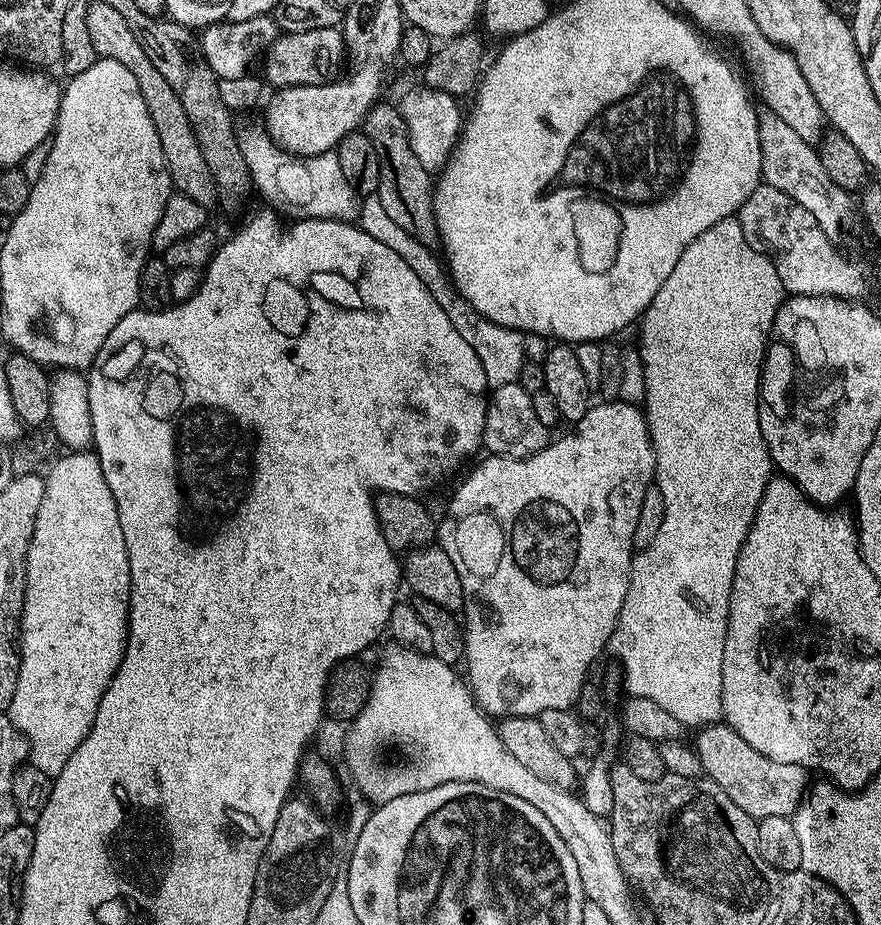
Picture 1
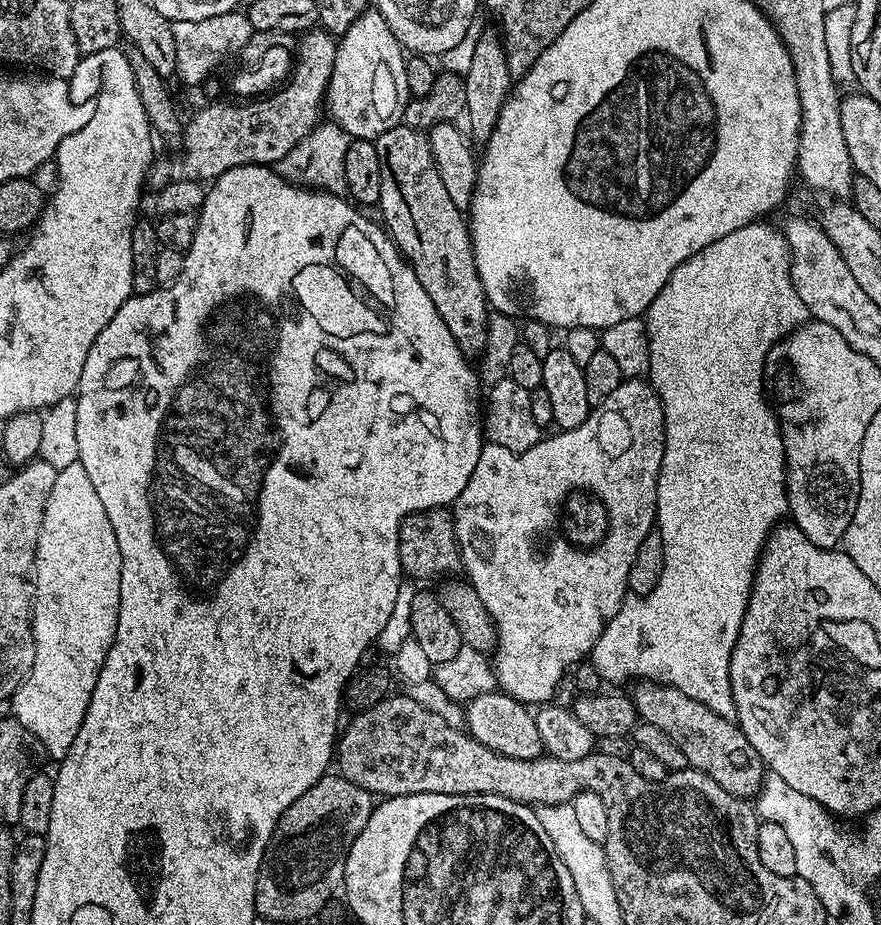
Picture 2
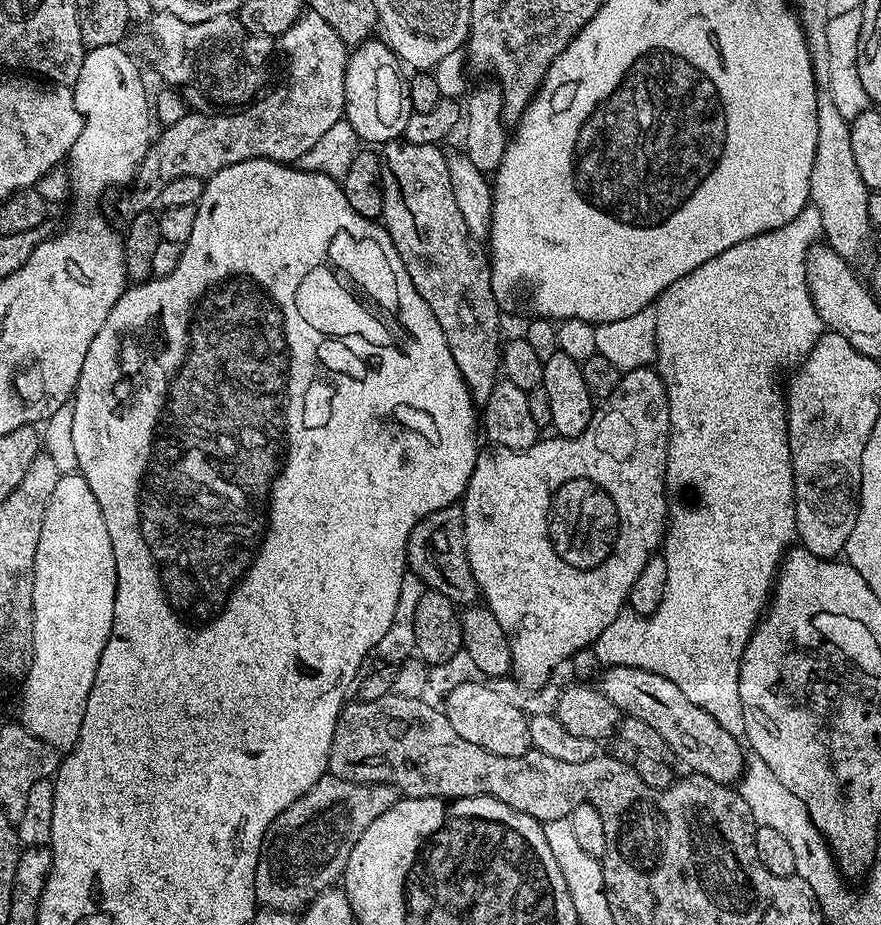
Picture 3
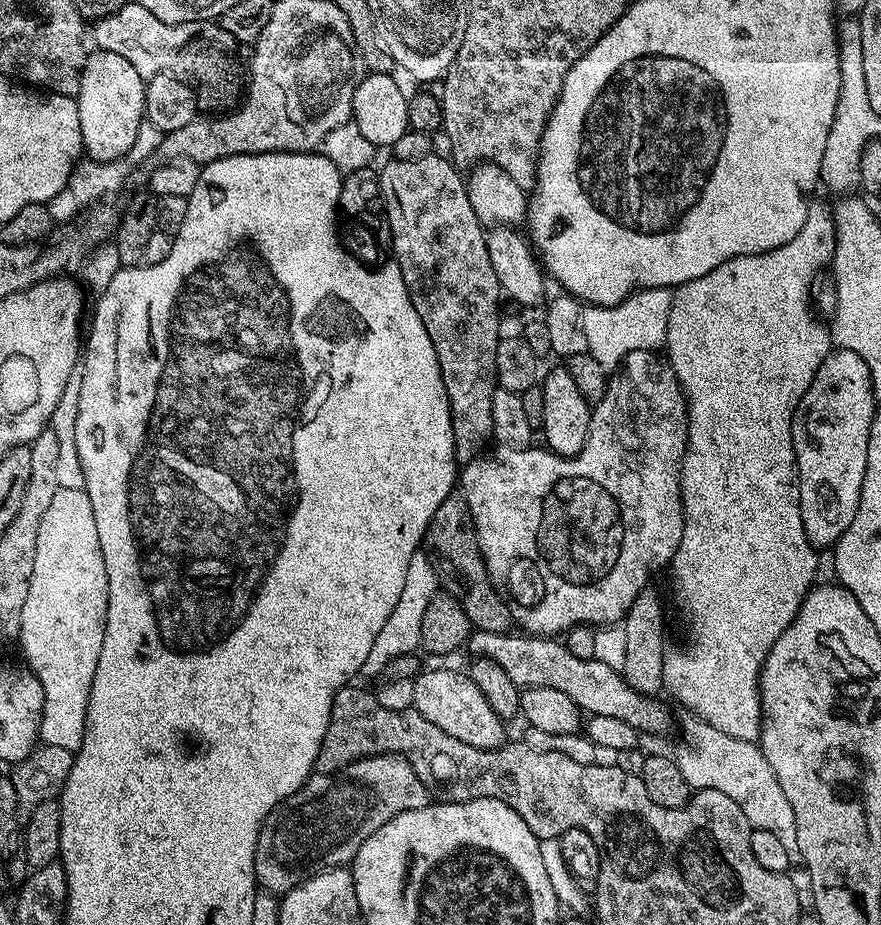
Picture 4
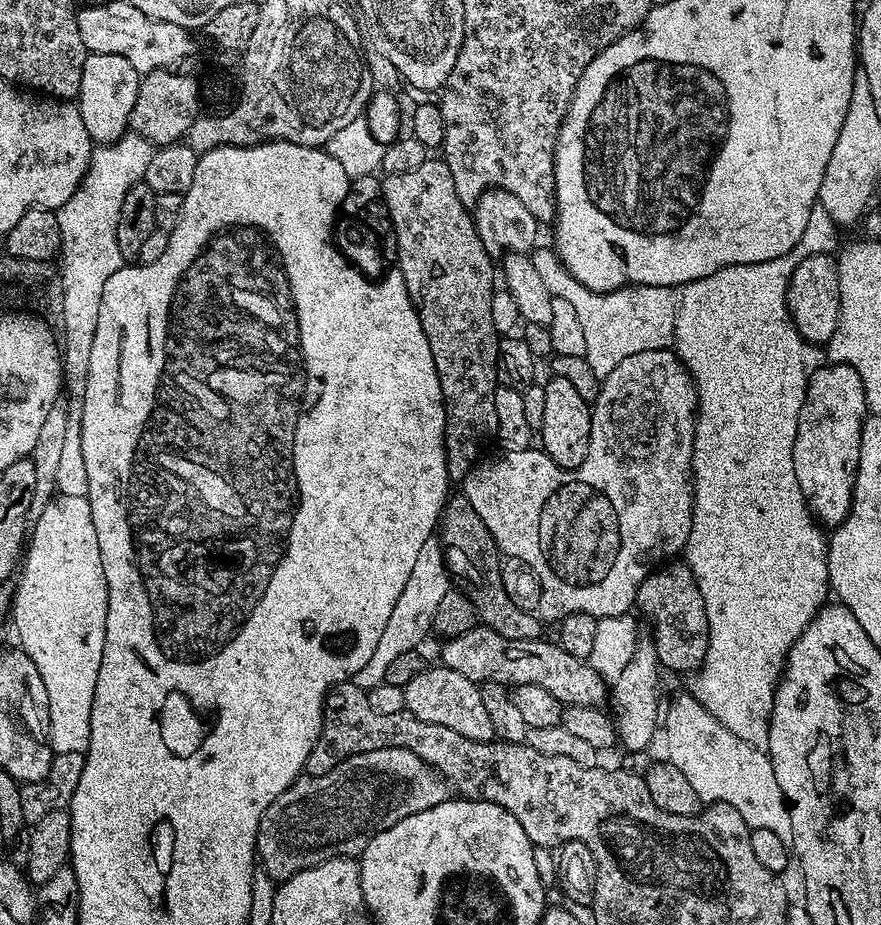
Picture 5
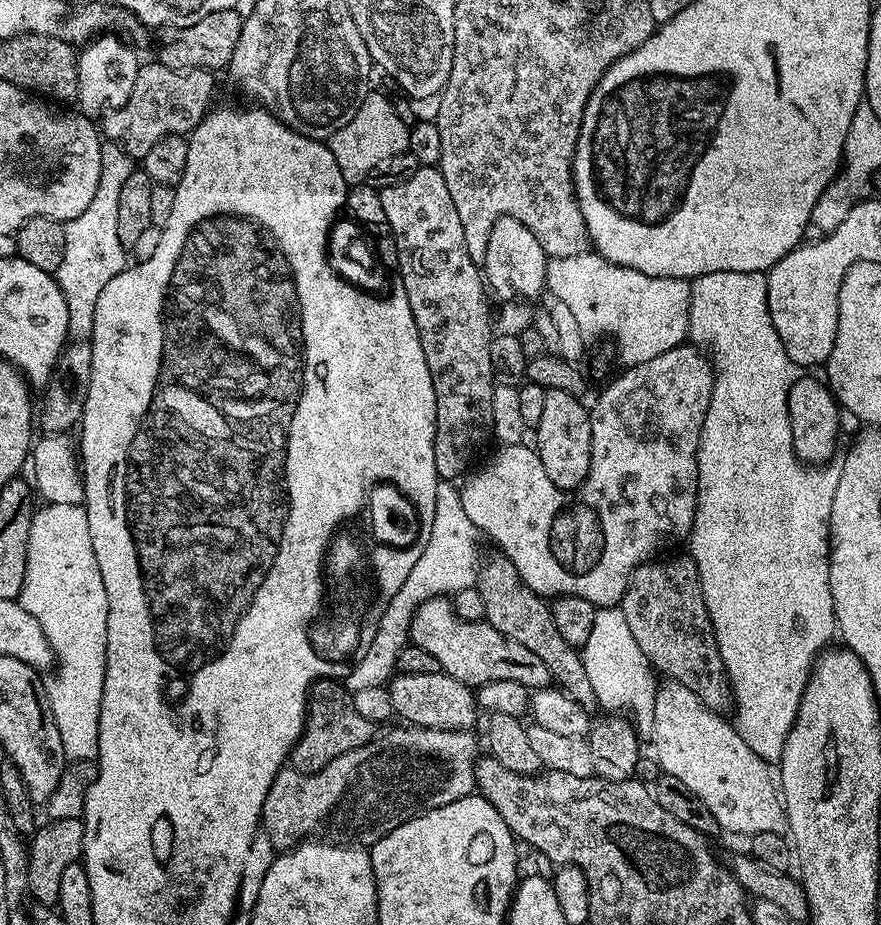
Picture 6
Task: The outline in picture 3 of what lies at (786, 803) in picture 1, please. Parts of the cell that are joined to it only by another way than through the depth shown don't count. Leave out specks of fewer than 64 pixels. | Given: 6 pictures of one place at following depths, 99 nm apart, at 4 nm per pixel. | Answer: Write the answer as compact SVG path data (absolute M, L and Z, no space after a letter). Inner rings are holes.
M605 667L599 680L600 695L616 707L617 713L638 718L646 722L646 726L654 726L654 730L662 734L668 749L677 761L680 759L682 763L692 767L689 769L693 773L719 784L733 783L732 775L735 774L736 763L740 760L741 741L722 730L704 710L694 706L686 698L686 694L682 694L682 690L674 686L674 682L662 678L657 672L647 672L641 668L616 667Z

